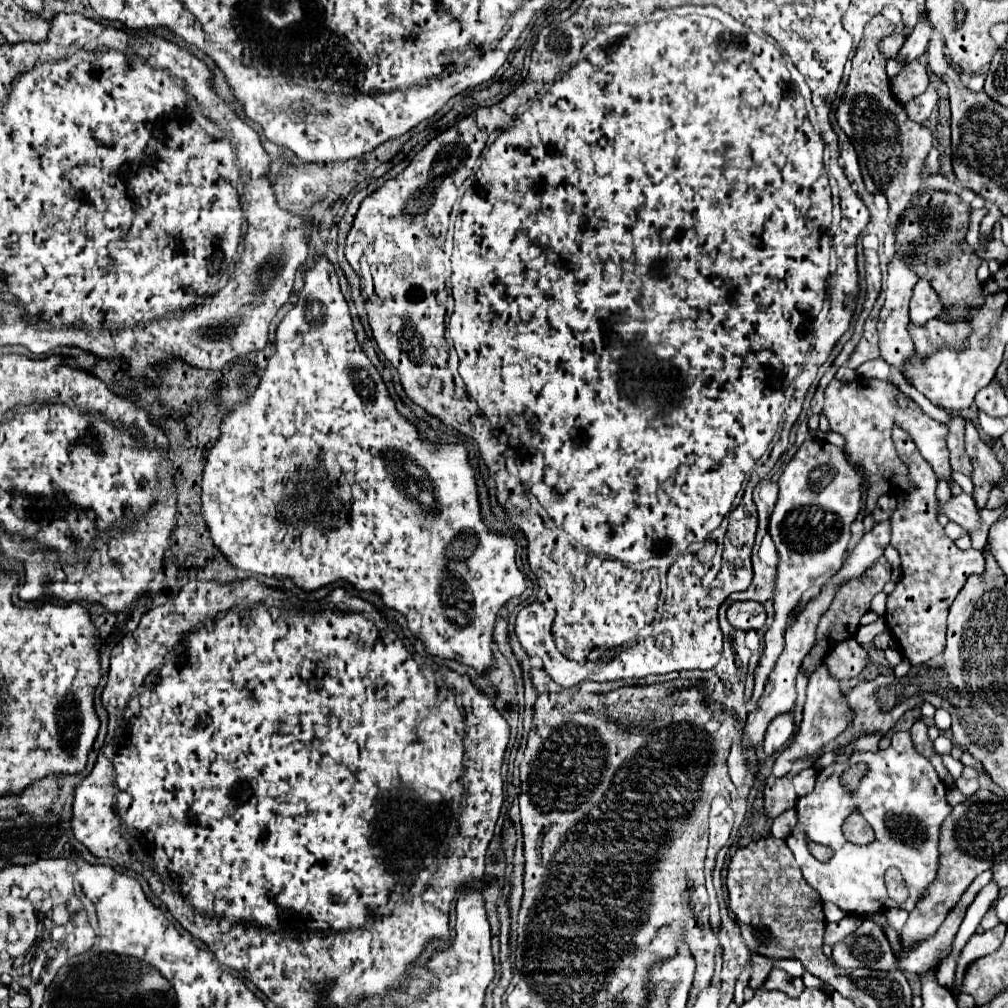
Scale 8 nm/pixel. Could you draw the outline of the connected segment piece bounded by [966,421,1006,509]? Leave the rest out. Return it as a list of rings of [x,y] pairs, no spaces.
[[[970,421],[966,423],[966,453],[970,453],[974,465],[974,473],[970,477],[974,483],[974,501],[980,509],[984,509],[990,489],[994,487],[994,483],[1002,481],[1006,473],[998,463],[996,455],[992,453],[992,449],[982,441],[982,437],[978,435],[976,427]]]

